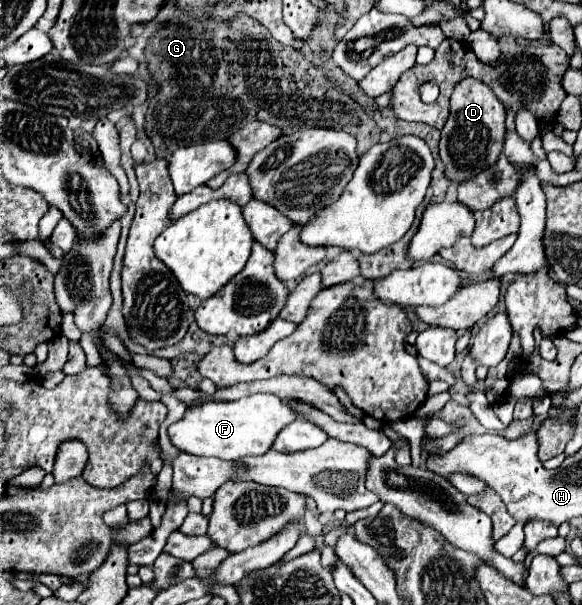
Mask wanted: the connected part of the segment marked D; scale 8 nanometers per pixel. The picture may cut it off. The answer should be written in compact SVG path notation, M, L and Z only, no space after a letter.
M461 80L451 94L451 112L441 130L439 154L445 164L445 174L453 182L469 180L477 172L493 166L503 152L503 136L505 136L505 108L501 100L493 94L493 90L475 80Z

